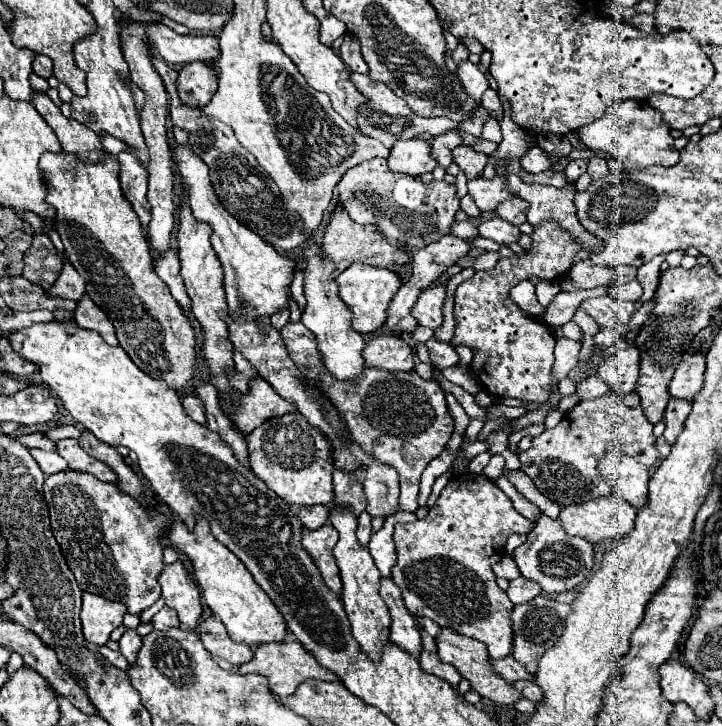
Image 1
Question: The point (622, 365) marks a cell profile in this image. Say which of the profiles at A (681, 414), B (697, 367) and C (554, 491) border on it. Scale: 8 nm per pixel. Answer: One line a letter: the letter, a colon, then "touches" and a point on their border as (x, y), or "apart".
A: apart
B: apart
C: touches (622, 393)

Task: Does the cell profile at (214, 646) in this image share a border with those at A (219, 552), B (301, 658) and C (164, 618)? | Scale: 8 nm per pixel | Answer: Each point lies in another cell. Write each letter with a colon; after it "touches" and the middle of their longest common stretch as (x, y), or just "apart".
A: touches (228, 633)
B: touches (249, 660)
C: apart

